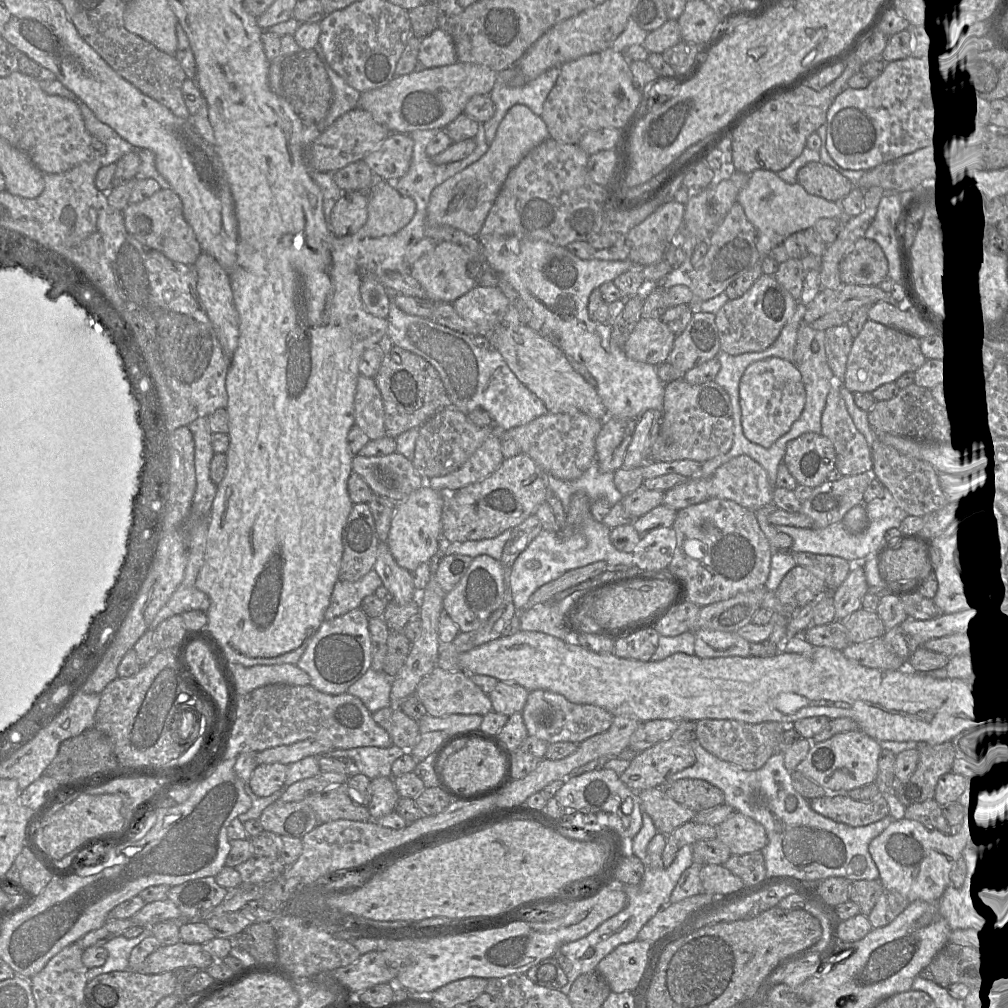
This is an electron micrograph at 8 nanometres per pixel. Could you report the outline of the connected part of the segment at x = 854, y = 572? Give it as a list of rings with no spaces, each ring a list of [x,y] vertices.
[[[862,563],[852,564],[846,580],[832,592],[835,620],[843,622],[849,615],[860,609],[868,588]]]

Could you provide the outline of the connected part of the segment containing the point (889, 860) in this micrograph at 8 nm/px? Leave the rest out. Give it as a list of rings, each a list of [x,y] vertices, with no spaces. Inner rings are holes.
[[[978,806],[967,807],[965,823],[956,834],[931,830],[907,818],[895,820],[869,844],[869,852],[877,865],[884,888],[903,895],[909,902],[938,902],[945,889],[955,883],[959,861],[970,850],[976,834],[984,824]]]

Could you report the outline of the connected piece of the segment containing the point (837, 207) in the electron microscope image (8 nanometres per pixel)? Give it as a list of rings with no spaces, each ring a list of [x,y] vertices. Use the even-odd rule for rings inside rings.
[[[759,169],[752,172],[747,185],[739,191],[737,201],[756,230],[756,248],[760,262],[762,257],[768,256],[770,250],[783,244],[791,234],[814,226],[821,218],[844,217],[841,201],[834,202],[811,195],[798,182],[788,184],[777,173],[769,170]]]

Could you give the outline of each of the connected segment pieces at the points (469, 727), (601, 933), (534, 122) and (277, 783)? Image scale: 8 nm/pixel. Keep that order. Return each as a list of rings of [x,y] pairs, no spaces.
[[[452,714],[443,717],[432,717],[425,715],[418,721],[418,726],[420,729],[420,734],[431,731],[442,731],[448,734],[445,738],[449,739],[461,735],[483,732],[483,730],[480,728],[482,721],[483,716],[479,714]]]
[[[692,845],[683,846],[673,863],[667,868],[646,866],[643,880],[639,885],[623,885],[627,895],[627,905],[623,910],[603,922],[587,936],[563,944],[558,954],[567,957],[572,963],[572,970],[567,974],[567,983],[560,991],[569,994],[573,982],[582,974],[596,971],[598,963],[617,946],[634,941],[641,928],[665,905],[670,903],[671,894],[683,872],[693,864]]]
[[[512,106],[502,119],[487,152],[476,162],[433,189],[427,208],[427,224],[450,226],[477,237],[509,172],[536,146],[550,137],[541,116],[527,106]]]
[[[281,763],[259,764],[249,780],[253,793],[259,797],[267,797],[279,791],[287,776],[287,765]]]

